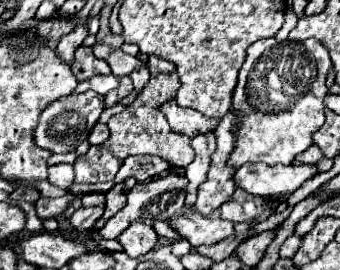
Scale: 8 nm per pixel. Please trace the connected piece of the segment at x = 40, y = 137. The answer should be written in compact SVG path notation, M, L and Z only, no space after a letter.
M85 91L85 93L71 93L67 97L59 97L59 101L53 101L41 115L39 125L35 129L35 143L43 149L49 149L53 153L67 153L75 151L81 141L85 141L97 123L101 111L105 109L103 95L95 91Z

